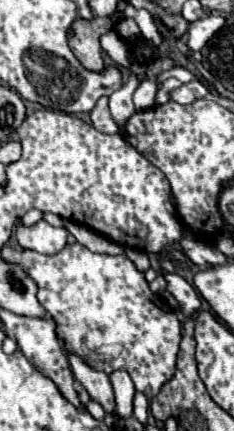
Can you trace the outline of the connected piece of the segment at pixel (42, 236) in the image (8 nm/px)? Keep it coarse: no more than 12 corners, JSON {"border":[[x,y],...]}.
{"border":[[46,220],[34,226],[16,224],[24,250],[58,254],[66,246],[66,228]]}

